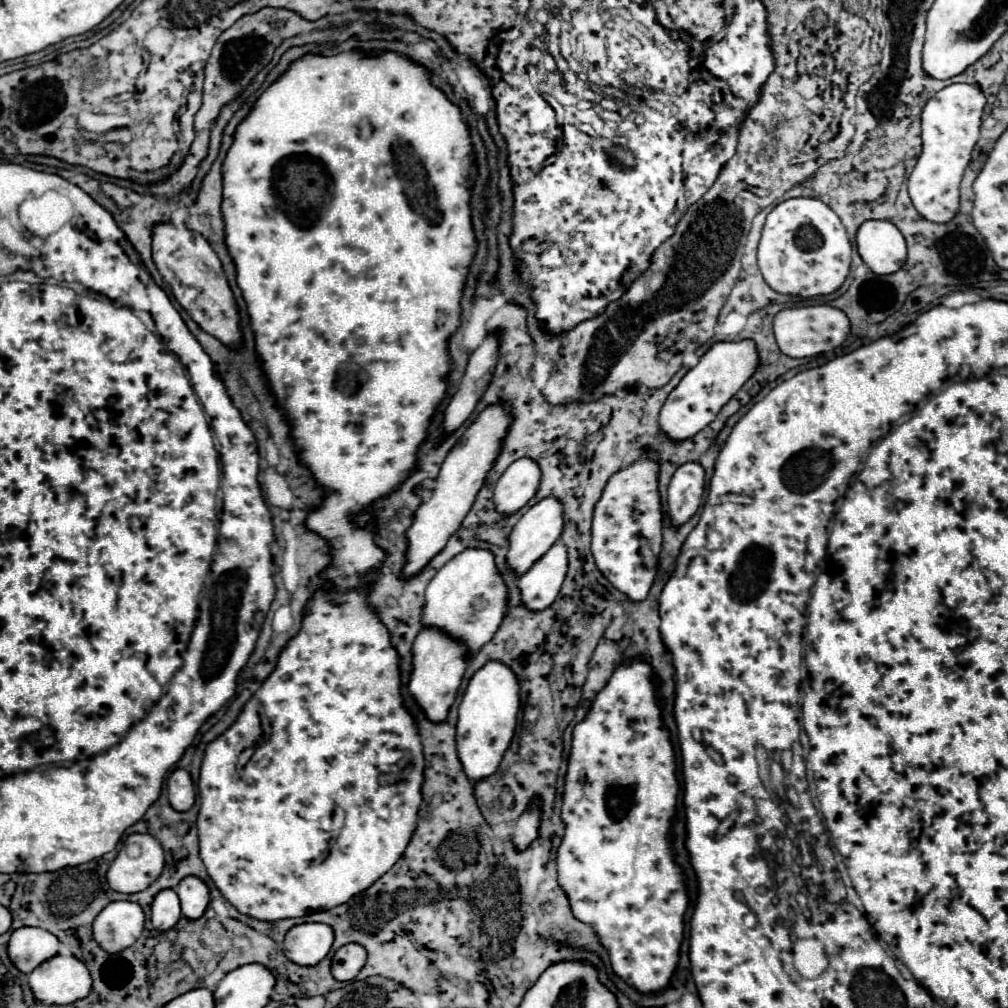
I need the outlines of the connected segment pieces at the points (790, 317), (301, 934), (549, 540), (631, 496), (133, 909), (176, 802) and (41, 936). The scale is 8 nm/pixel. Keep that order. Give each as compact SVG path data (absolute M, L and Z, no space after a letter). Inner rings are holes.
M805 306L805 308L787 308L775 316L775 340L783 354L791 358L807 358L829 352L843 344L849 336L849 318L843 310L833 306Z
M325 924L293 926L283 940L283 954L299 966L315 966L321 962L333 944L333 928Z
M545 498L537 502L535 506L531 506L509 534L507 566L515 572L515 576L523 576L559 540L561 530L563 530L563 514L561 514L561 504L557 502L557 498Z
M651 454L639 458L627 468L613 474L593 514L591 552L597 568L605 578L631 600L641 602L653 584L657 572L657 556L661 550L661 502L657 490L657 462ZM649 550L649 558L645 552Z
M111 902L93 922L95 942L109 954L129 948L143 932L145 914L135 902Z
M175 768L171 772L171 776L167 778L167 796L169 796L171 806L177 812L187 812L193 806L195 788L193 788L193 780L187 770Z
M19 928L11 934L7 950L15 968L29 974L41 962L53 958L59 952L59 940L41 928Z

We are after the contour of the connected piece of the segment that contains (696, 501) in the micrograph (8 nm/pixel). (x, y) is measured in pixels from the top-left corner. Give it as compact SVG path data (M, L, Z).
M699 462L679 466L667 486L667 514L673 526L685 524L697 512L705 490L705 472Z

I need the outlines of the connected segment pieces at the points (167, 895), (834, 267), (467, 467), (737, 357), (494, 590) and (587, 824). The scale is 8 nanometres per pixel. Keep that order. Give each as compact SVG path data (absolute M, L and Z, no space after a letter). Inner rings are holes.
M161 890L151 906L151 922L159 932L171 930L181 918L181 906L175 890Z
M791 198L769 212L757 256L759 270L775 292L813 298L841 288L851 266L851 242L839 216L827 204L815 198Z
M489 406L489 410L483 410L473 422L473 426L469 426L463 432L463 436L457 440L457 444L443 460L441 470L435 478L431 498L415 510L413 522L405 530L407 550L405 550L405 564L399 572L403 580L417 576L431 562L431 558L445 548L449 536L459 530L465 514L473 506L477 490L483 486L489 466L493 466L493 458L497 458L497 438L505 434L505 422L509 422L509 414L505 414L501 406Z
M749 340L717 342L699 364L691 368L677 388L667 396L659 412L659 428L671 442L683 442L701 432L717 412L735 396L735 392L753 376L757 368L757 348Z
M463 550L451 558L429 582L425 590L425 604L421 614L423 628L437 628L453 640L467 646L467 656L473 656L489 638L505 614L505 582L495 566L489 550Z
M635 656L613 670L609 682L597 692L595 700L591 702L591 708L587 710L585 718L573 728L573 742L571 742L571 754L567 760L565 794L563 794L563 808L561 808L561 820L565 824L565 832L563 832L563 840L557 850L557 860L555 860L557 862L557 880L569 898L573 916L579 922L585 922L595 930L601 946L609 954L613 972L619 978L623 978L629 986L633 986L635 990L639 990L643 994L653 994L653 992L661 992L661 990L669 988L671 976L675 974L675 968L679 962L679 946L683 940L683 914L689 906L687 876L683 874L683 868L675 862L675 850L671 848L671 842L669 842L671 824L673 824L673 818L677 812L679 782L675 776L677 762L675 762L675 752L673 752L673 744L671 744L671 734L661 720L661 712L663 712L663 700L659 698L655 674L647 660L643 660L641 656Z

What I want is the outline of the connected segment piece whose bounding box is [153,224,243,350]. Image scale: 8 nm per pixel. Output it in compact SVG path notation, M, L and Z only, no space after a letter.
M161 224L153 230L153 260L163 280L171 286L173 296L193 320L227 348L241 348L243 334L239 328L239 308L233 290L229 288L221 260L217 258L211 244L205 242L201 234L193 234L193 230Z

